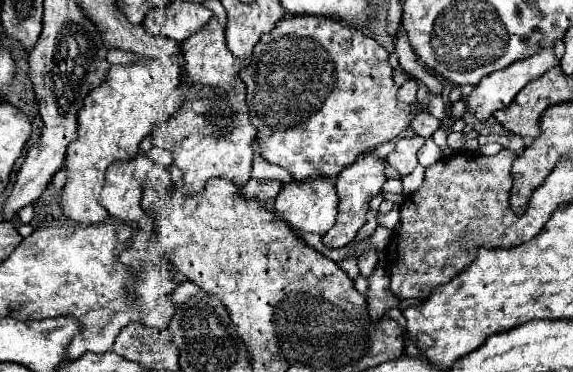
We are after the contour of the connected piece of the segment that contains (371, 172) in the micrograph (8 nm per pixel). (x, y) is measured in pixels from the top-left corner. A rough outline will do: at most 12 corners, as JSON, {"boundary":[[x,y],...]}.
{"boundary":[[363,151],[337,177],[337,223],[323,245],[345,247],[387,181],[387,161]]}

